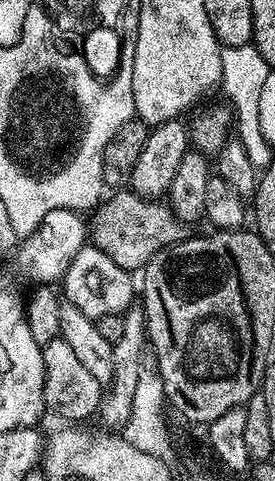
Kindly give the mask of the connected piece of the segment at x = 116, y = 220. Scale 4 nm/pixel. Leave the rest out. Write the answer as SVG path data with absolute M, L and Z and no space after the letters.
M117 189L92 212L87 223L87 235L92 246L99 248L115 265L127 272L137 273L155 257L155 253L173 243L181 243L190 238L191 231L177 219L172 209L161 201L141 199L132 190Z

